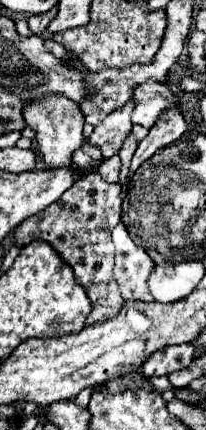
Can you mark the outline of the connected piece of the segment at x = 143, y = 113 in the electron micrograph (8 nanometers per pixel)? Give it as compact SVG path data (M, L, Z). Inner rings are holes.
M145 81L133 89L131 101L135 103L133 123L143 125L145 129L151 129L159 113L167 109L167 105L175 105L179 99L165 83Z

